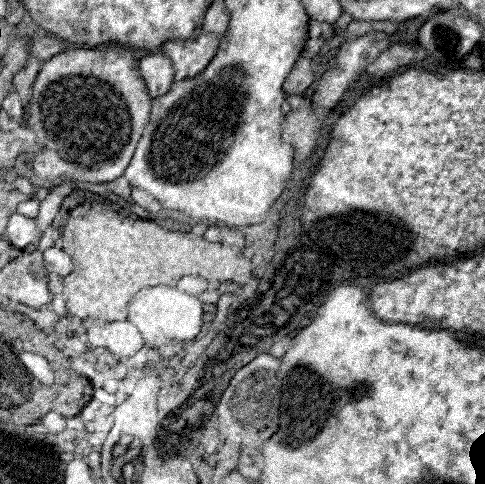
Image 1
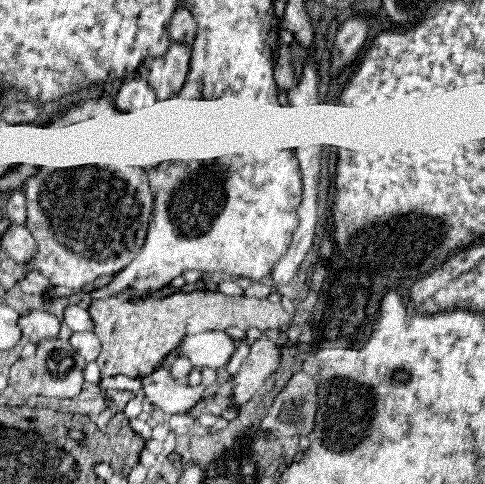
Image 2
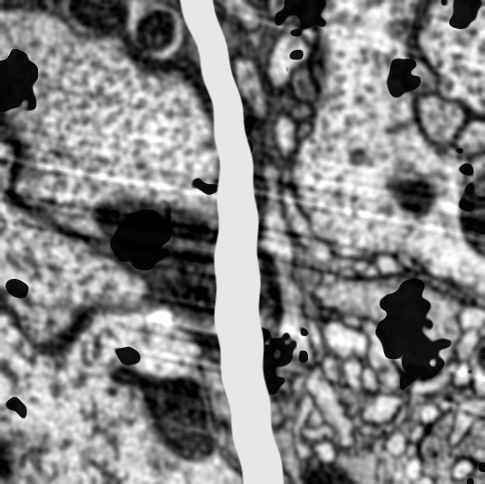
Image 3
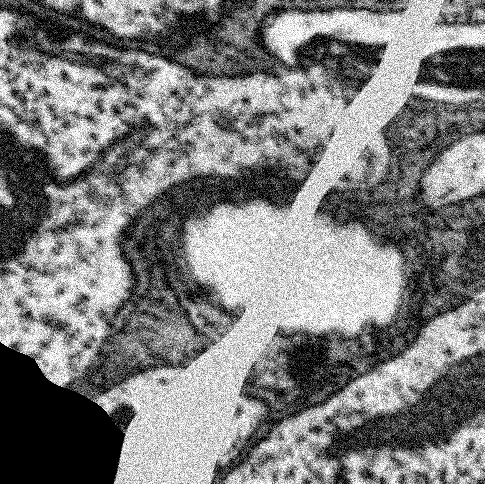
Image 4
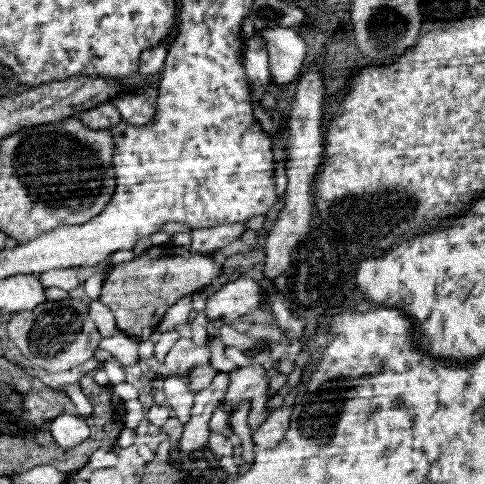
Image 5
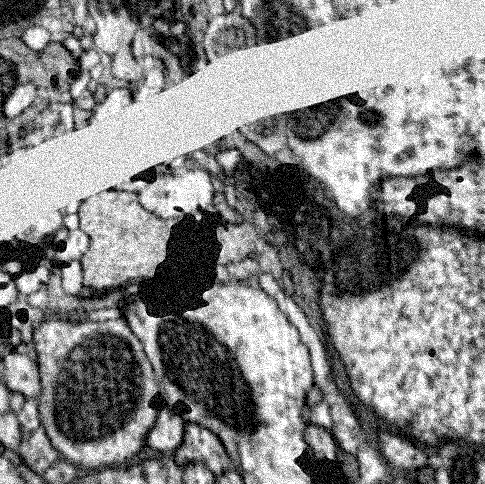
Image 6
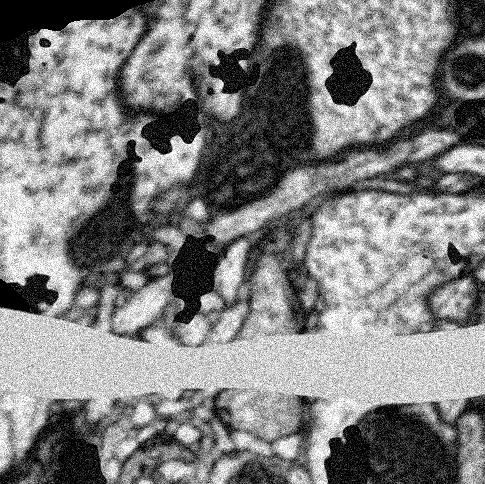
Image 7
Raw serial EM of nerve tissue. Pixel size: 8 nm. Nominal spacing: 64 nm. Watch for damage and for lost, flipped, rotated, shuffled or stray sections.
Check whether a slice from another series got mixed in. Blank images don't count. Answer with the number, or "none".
4

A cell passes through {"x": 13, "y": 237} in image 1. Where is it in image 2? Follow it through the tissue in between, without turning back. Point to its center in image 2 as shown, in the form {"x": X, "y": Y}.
{"x": 41, "y": 326}

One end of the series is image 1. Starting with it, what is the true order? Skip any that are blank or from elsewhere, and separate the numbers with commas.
1, 6, 2, 3, 7, 5

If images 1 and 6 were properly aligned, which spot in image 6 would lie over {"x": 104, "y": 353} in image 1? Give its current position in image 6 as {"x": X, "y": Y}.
{"x": 91, "y": 103}

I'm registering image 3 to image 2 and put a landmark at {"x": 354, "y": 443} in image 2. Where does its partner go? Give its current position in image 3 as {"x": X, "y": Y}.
{"x": 169, "y": 446}

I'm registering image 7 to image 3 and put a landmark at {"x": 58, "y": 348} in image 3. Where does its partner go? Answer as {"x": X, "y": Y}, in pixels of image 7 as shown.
{"x": 133, "y": 90}

